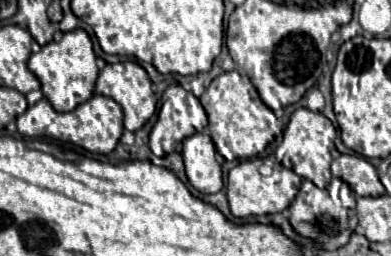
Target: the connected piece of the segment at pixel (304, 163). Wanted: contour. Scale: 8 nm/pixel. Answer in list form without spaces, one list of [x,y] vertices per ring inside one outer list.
[[[301,107],[291,115],[289,125],[285,129],[285,135],[283,135],[283,141],[276,148],[274,155],[281,165],[285,165],[287,169],[295,171],[299,177],[309,179],[317,187],[323,189],[323,187],[329,185],[329,181],[332,179],[329,165],[333,160],[331,149],[335,147],[336,137],[337,132],[333,123],[323,113],[315,113],[315,111],[309,111],[309,109]]]

